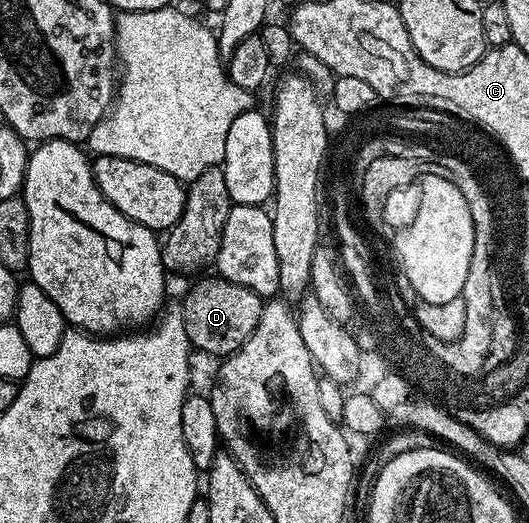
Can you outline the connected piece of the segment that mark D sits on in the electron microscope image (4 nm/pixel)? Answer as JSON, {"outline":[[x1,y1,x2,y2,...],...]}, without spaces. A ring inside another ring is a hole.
{"outline":[[219,274,199,280,183,296,181,311,185,334,191,340,192,349,208,352,211,356,226,358,236,352,253,334,261,318,264,297,258,296,251,289,224,280]]}

